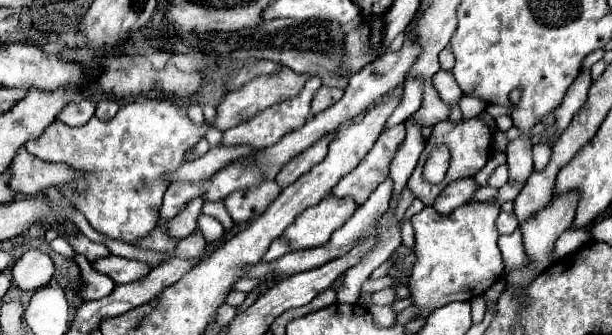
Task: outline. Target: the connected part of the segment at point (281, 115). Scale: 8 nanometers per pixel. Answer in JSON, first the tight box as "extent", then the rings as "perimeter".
{"extent":[220,76,320,148],"perimeter":[[[316,76],[310,78],[304,84],[304,88],[300,90],[298,96],[288,98],[284,102],[278,102],[278,104],[262,110],[260,114],[256,114],[252,120],[242,122],[242,124],[226,130],[222,134],[222,142],[220,144],[222,146],[250,146],[250,148],[266,148],[270,144],[276,144],[284,134],[300,128],[308,120],[308,116],[310,116],[310,102],[312,102],[312,98],[314,98],[318,88],[320,88],[320,78],[316,78]]]}

